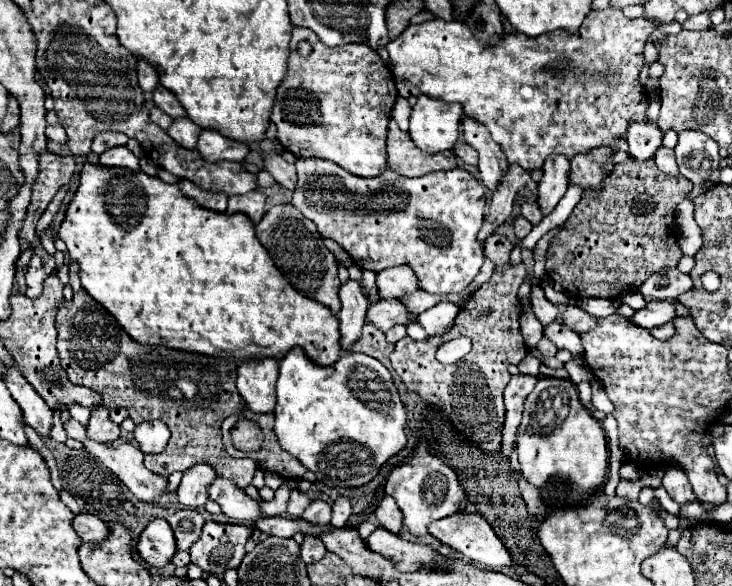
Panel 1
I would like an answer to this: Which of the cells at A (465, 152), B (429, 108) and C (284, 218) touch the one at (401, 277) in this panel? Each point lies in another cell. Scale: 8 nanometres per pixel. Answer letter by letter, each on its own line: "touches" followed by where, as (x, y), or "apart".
A: apart
B: apart
C: apart

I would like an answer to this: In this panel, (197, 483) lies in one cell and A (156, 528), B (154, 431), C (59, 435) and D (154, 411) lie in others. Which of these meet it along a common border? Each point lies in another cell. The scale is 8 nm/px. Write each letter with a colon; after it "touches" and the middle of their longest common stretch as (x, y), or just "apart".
A: apart
B: apart
C: apart
D: touches (201, 463)

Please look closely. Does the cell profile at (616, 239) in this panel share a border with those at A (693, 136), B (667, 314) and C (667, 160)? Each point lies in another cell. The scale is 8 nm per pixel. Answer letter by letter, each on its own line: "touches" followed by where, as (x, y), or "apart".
A: touches (690, 182)
B: apart
C: touches (663, 171)

